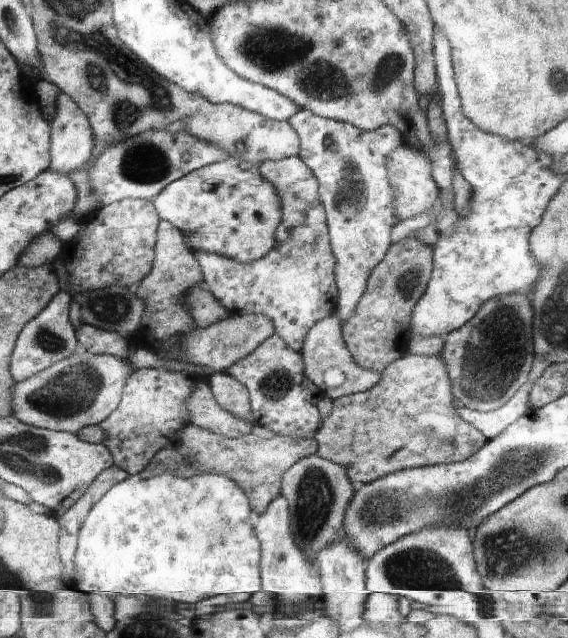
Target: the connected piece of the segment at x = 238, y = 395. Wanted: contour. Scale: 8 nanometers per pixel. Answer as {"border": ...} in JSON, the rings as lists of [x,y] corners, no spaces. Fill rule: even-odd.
{"border":[[[224,371],[213,373],[207,379],[218,405],[222,405],[226,411],[232,411],[232,415],[250,419],[250,423],[253,423],[254,417],[250,417],[248,389],[242,383]]]}

